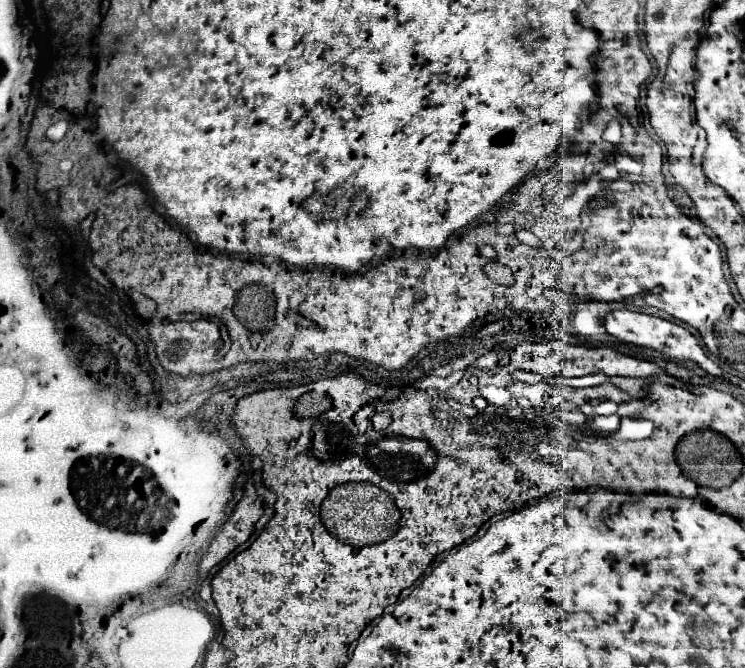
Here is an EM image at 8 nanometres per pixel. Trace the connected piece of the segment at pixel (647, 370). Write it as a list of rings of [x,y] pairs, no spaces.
[[[543,341],[543,343],[517,343],[515,349],[509,351],[509,367],[511,369],[523,369],[539,375],[561,375],[561,377],[583,377],[583,375],[595,375],[603,371],[605,375],[621,375],[621,377],[641,377],[641,379],[657,379],[661,375],[661,369],[655,363],[633,359],[627,355],[621,355],[609,347],[589,349],[581,345],[571,345],[565,341]]]

